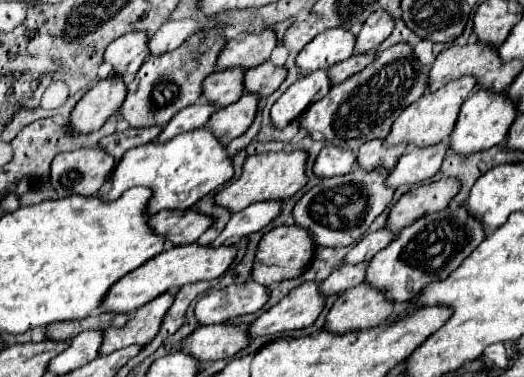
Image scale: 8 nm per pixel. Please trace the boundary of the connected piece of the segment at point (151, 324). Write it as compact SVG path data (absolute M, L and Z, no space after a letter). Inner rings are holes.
M163 293L163 295L155 297L153 301L149 301L147 305L133 311L129 321L125 323L125 327L119 327L119 329L109 327L109 331L103 333L103 343L101 343L99 355L109 355L113 351L129 347L129 345L149 343L155 337L155 333L159 331L161 319L167 313L167 309L171 307L171 303L173 303L173 295Z

